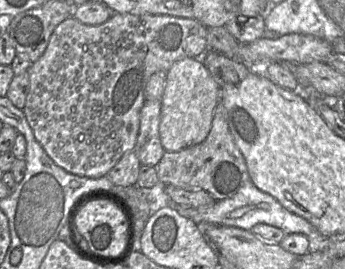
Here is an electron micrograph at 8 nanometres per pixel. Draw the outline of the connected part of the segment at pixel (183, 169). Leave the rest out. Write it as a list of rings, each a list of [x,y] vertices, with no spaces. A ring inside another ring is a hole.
[[[221,101],[214,110],[211,129],[206,139],[177,152],[165,151],[155,167],[160,183],[186,190],[204,190],[216,200],[232,197],[250,180],[245,159],[230,132]]]

